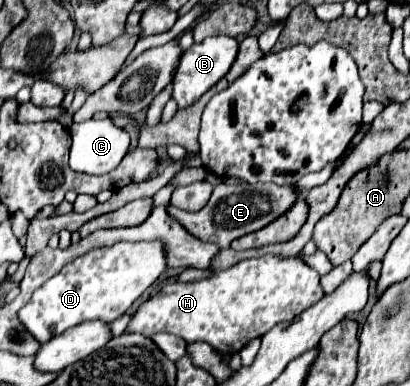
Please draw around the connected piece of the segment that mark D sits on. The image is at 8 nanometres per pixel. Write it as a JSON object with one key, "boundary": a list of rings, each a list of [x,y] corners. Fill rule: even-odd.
{"boundary":[[[122,241],[110,247],[90,249],[88,253],[68,263],[48,283],[38,287],[18,315],[26,329],[40,343],[54,339],[56,335],[82,321],[106,319],[110,323],[124,315],[130,309],[130,305],[166,271],[166,267],[168,261],[164,245],[160,241]]]}

